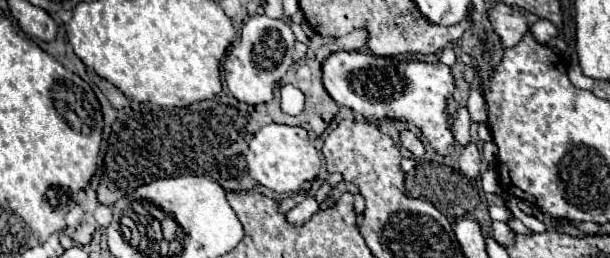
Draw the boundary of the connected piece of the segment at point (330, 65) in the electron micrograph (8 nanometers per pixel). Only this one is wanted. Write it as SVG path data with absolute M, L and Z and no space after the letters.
M335 52L323 62L323 84L339 106L351 108L365 120L413 124L439 156L451 156L455 152L455 136L447 124L447 100L455 92L455 80L447 64L431 64L417 58L399 62L389 56Z

